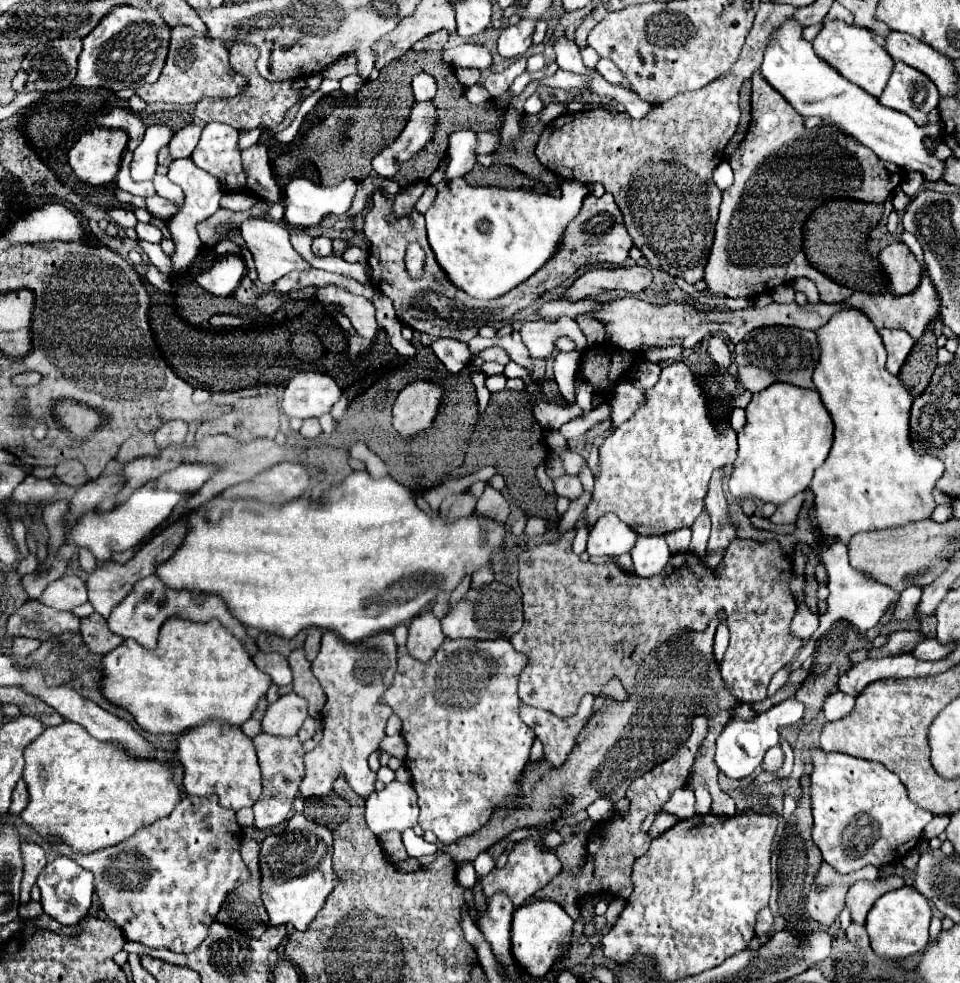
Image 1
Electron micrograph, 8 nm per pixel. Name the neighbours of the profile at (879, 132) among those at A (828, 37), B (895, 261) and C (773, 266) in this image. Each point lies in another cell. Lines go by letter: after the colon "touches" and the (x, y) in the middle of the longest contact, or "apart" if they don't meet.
A: touches (840, 73)
B: apart
C: touches (855, 139)

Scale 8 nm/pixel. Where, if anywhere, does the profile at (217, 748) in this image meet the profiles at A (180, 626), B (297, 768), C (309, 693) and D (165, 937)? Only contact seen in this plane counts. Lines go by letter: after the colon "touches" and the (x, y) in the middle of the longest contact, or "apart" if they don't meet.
A: touches (208, 721)
B: touches (260, 771)
C: apart
D: touches (211, 795)

